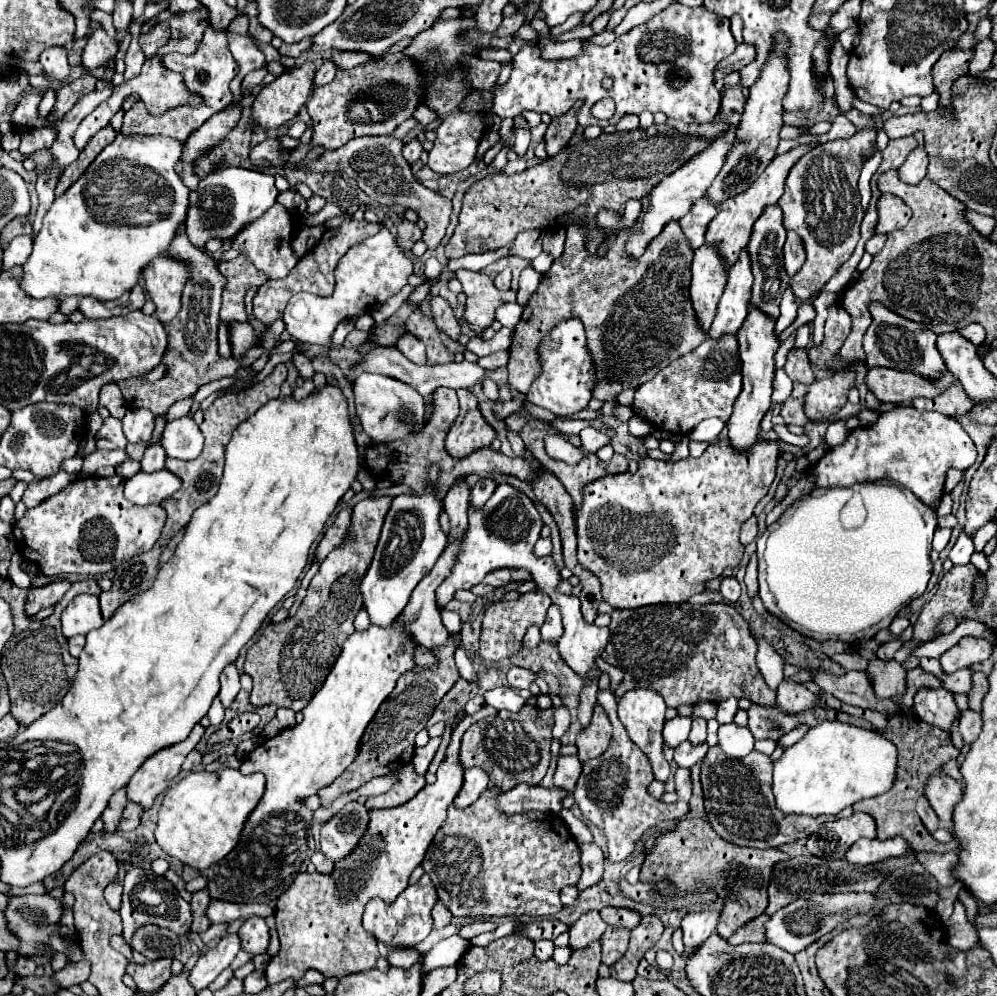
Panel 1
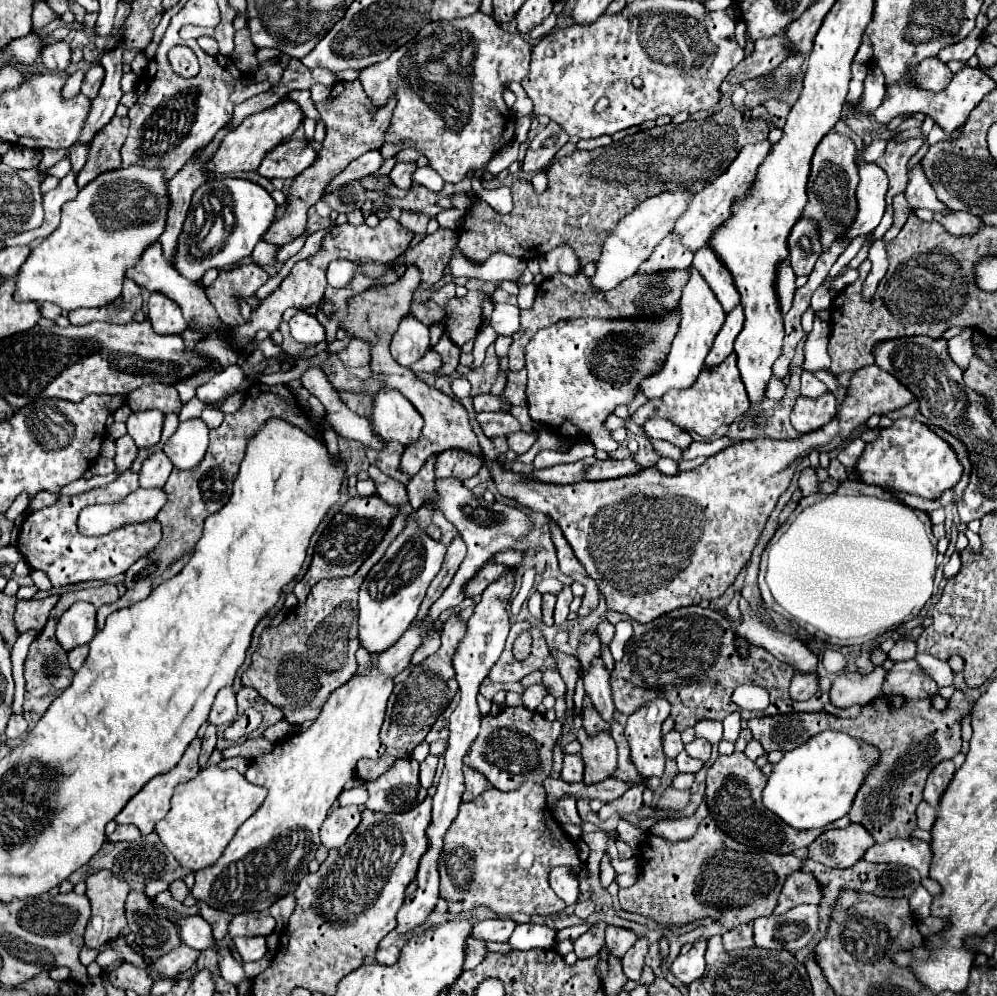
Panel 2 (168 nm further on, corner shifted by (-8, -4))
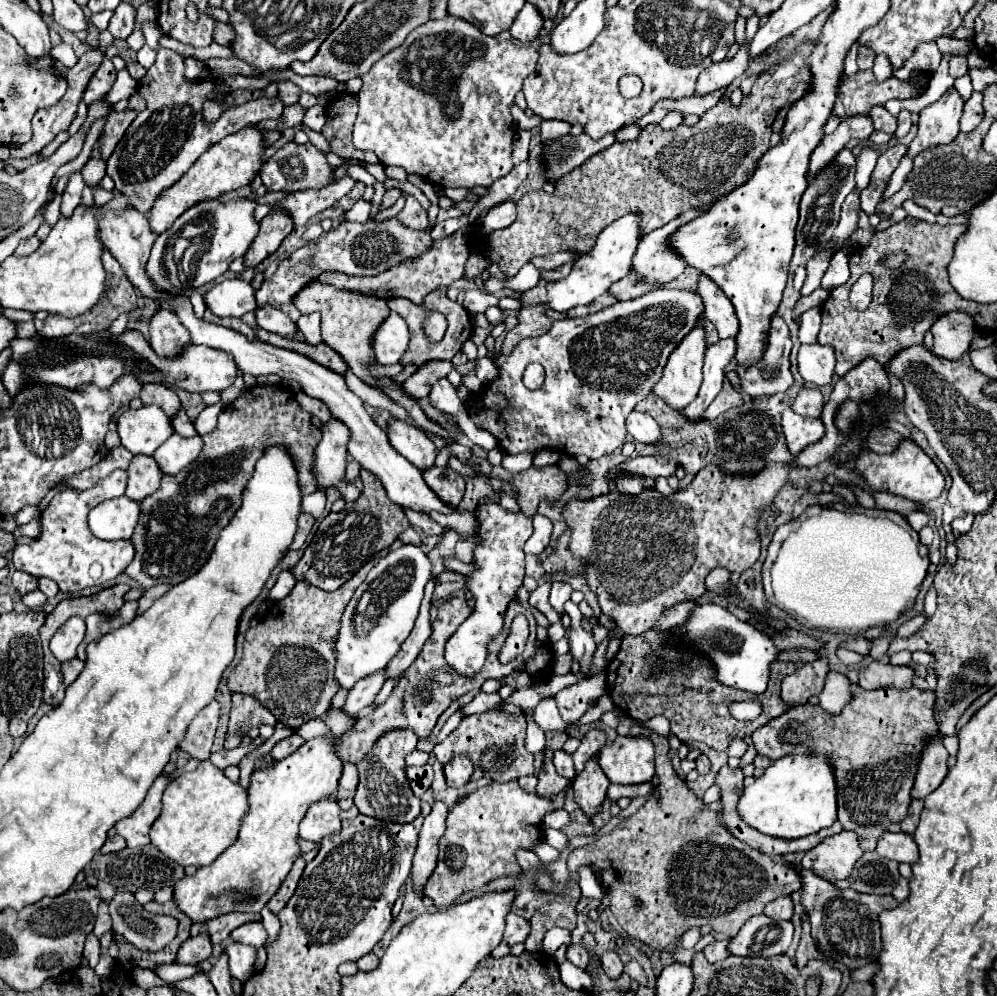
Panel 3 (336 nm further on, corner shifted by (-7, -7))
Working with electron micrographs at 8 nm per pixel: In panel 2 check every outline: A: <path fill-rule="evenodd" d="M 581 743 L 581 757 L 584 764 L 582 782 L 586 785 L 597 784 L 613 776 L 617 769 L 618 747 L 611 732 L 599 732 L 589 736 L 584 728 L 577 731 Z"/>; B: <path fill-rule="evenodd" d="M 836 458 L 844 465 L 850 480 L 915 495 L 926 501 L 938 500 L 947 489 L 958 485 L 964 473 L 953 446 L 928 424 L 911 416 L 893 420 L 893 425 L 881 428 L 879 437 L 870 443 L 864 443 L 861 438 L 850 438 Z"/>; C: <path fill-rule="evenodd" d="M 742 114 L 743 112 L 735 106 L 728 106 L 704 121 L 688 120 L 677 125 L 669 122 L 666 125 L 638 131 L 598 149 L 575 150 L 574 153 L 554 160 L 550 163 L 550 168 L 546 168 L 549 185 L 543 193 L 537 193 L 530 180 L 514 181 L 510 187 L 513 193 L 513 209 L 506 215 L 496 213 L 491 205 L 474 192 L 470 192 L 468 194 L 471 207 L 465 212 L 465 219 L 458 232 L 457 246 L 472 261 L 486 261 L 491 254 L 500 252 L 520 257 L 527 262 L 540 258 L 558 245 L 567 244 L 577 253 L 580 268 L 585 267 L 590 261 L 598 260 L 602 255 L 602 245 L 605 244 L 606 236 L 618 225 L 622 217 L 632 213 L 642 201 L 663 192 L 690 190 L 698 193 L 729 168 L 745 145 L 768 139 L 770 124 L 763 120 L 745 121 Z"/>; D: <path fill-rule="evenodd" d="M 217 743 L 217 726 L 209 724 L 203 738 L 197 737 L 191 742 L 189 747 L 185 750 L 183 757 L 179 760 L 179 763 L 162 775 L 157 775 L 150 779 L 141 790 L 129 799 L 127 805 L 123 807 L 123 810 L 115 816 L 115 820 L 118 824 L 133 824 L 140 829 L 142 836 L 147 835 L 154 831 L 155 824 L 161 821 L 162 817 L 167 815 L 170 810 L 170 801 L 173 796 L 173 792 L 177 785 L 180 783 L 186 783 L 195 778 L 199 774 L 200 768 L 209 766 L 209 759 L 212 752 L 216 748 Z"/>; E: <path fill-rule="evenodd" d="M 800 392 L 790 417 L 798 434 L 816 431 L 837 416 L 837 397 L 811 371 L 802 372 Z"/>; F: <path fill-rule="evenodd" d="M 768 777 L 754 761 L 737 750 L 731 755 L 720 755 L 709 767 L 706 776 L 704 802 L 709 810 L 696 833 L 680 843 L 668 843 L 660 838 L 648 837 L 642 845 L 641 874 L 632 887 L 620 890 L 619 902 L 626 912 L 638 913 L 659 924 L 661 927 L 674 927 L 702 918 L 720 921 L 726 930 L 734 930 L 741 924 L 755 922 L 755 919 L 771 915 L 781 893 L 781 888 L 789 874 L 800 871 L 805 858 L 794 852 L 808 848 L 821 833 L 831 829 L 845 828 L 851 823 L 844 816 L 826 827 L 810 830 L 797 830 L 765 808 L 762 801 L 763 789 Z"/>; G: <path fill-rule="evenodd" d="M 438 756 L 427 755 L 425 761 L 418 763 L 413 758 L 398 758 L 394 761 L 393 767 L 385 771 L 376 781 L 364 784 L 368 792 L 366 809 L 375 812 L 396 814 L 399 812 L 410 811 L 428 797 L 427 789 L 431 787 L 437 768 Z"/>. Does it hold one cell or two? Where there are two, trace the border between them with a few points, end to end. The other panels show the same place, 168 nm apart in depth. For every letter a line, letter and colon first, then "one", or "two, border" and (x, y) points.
A: one
B: two, border (865, 443), (853, 470), (859, 479)
C: one
D: two, border (201, 739), (201, 749), (196, 758), (197, 764), (200, 767)
E: two, border (828, 390), (816, 397), (801, 396)
F: two, border (708, 816), (729, 837), (743, 844), (769, 852), (794, 853)
G: two, border (420, 764), (419, 783), (426, 789)

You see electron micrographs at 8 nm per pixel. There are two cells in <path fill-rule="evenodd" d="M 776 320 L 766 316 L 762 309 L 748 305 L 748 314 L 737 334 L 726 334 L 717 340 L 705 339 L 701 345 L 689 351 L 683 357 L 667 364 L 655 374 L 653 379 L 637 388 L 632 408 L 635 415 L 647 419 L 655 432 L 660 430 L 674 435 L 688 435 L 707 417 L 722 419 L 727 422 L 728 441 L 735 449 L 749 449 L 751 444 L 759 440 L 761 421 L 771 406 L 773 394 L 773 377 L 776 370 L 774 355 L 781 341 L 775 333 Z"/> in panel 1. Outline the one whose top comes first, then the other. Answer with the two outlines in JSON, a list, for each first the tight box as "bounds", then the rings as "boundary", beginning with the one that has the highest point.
[{"bounds":[727,305,781,449],"boundary":[[[748,305],[748,314],[735,338],[738,342],[738,357],[740,357],[742,391],[733,404],[731,418],[727,422],[728,441],[735,449],[749,449],[751,444],[759,440],[761,434],[761,421],[771,406],[773,394],[773,377],[776,370],[774,355],[781,341],[775,333],[776,320],[766,316],[762,309]]]},{"bounds":[632,334,742,435],"boundary":[[[726,334],[717,340],[705,339],[701,345],[689,351],[683,357],[667,364],[666,367],[655,374],[653,379],[637,388],[634,394],[632,408],[635,415],[647,419],[655,432],[660,430],[674,435],[688,435],[694,427],[697,427],[707,417],[722,419],[728,422],[731,418],[733,404],[742,391],[741,365],[738,357],[738,342],[735,334]]]}]

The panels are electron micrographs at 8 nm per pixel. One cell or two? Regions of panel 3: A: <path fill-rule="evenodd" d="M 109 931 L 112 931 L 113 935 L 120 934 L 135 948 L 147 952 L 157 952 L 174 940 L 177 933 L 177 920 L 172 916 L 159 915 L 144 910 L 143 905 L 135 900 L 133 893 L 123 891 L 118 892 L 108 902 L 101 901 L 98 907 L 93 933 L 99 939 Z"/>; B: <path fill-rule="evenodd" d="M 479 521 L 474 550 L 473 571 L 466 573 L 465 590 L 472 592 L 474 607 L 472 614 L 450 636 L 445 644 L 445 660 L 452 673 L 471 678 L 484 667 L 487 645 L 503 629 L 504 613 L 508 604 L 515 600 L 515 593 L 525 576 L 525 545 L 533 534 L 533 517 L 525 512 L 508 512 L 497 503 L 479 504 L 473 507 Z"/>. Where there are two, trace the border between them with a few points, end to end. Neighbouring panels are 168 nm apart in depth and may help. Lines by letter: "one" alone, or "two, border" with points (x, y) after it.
A: two, border (107, 902), (108, 912), (111, 917), (111, 930)
B: one

